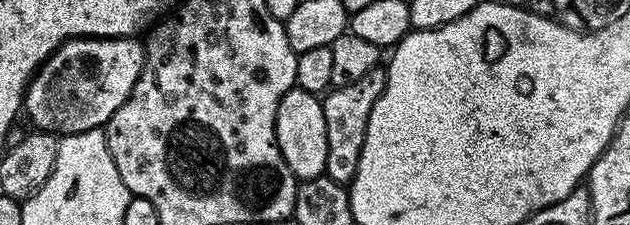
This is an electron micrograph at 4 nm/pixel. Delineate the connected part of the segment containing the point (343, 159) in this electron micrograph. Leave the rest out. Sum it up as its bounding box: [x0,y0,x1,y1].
[321,68,385,186]

